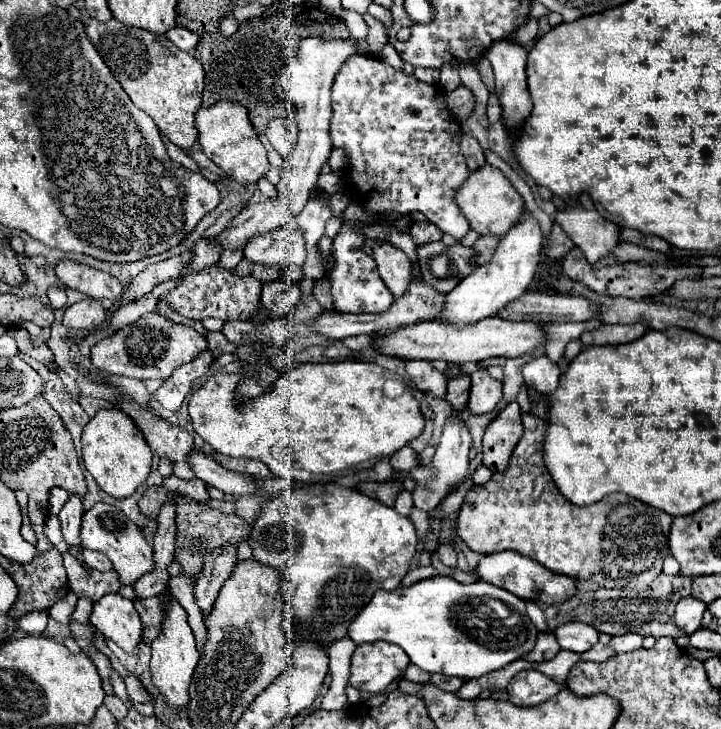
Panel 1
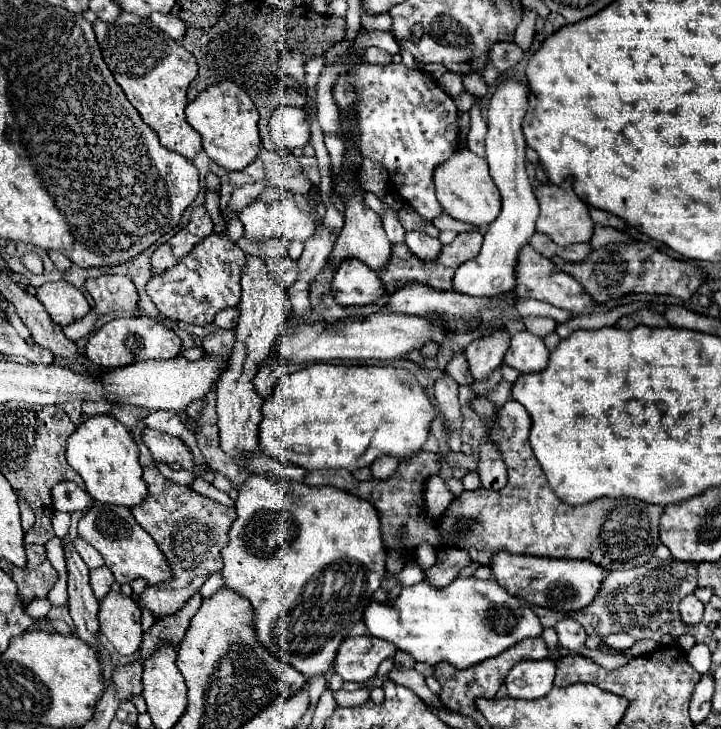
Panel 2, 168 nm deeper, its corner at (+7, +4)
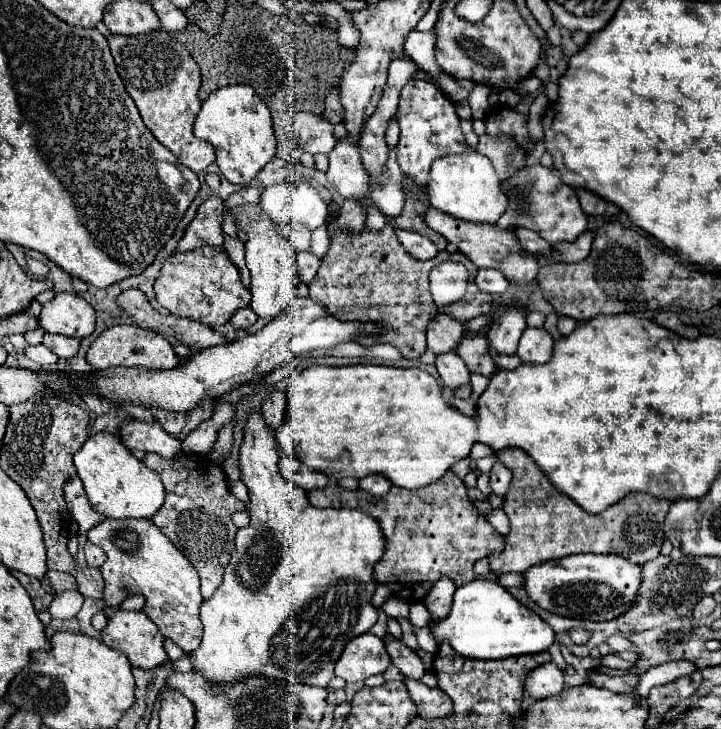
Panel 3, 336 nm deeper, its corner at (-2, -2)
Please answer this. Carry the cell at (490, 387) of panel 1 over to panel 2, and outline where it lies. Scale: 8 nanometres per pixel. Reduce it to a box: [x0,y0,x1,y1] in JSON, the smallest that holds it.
[466,331,510,381]

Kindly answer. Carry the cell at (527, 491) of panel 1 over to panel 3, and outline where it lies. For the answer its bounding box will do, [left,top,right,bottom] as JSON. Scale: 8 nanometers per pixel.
[487,447,671,575]

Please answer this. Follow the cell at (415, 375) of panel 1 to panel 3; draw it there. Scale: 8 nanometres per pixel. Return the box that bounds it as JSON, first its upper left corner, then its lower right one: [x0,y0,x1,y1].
[427,313,463,355]

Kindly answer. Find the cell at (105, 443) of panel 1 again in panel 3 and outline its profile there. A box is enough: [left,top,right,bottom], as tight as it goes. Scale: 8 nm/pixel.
[73,431,165,519]

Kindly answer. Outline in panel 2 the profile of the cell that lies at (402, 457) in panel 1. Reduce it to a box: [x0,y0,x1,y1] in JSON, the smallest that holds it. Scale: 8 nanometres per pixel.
[370,457,396,479]

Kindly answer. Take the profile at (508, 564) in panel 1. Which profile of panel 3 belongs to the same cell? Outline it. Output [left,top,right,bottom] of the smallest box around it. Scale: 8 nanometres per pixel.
[523,555,641,621]

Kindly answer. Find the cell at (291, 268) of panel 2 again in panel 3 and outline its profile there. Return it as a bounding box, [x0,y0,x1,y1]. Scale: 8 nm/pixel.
[297,251,319,283]

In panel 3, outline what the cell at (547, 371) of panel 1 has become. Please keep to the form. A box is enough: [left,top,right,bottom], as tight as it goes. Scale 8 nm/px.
[517,327,553,363]

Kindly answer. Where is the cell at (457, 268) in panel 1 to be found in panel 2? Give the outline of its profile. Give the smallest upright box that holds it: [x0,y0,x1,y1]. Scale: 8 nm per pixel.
[404,231,442,261]

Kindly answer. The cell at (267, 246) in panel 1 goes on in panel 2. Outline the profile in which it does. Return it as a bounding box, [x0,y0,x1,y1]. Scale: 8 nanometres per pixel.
[240,195,314,241]

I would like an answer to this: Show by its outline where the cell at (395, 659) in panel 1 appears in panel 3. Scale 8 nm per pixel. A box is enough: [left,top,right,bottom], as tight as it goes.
[335,633,391,681]

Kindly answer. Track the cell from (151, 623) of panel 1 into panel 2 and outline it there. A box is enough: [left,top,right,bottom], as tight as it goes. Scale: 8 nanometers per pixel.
[132,465,236,619]

